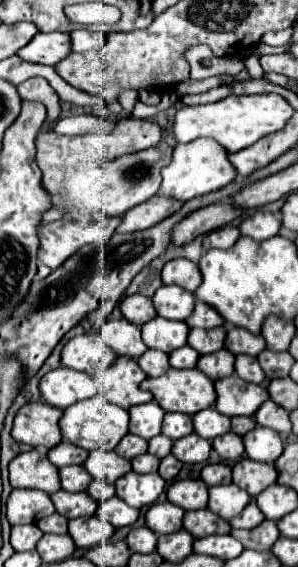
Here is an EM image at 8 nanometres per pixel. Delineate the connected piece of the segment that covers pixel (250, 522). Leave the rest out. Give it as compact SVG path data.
M251 501L241 515L237 515L235 519L231 519L231 527L233 529L253 529L257 525L261 525L265 521L265 515L261 515L261 509L257 507L255 501Z

